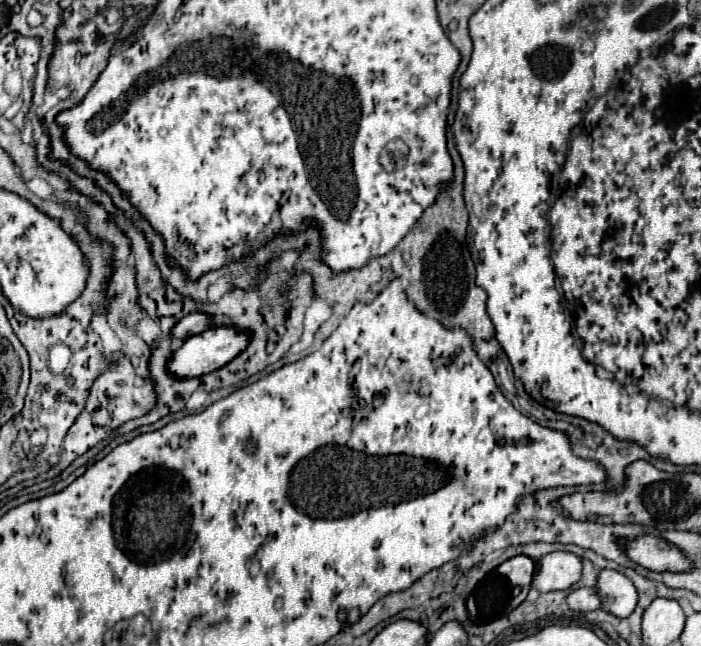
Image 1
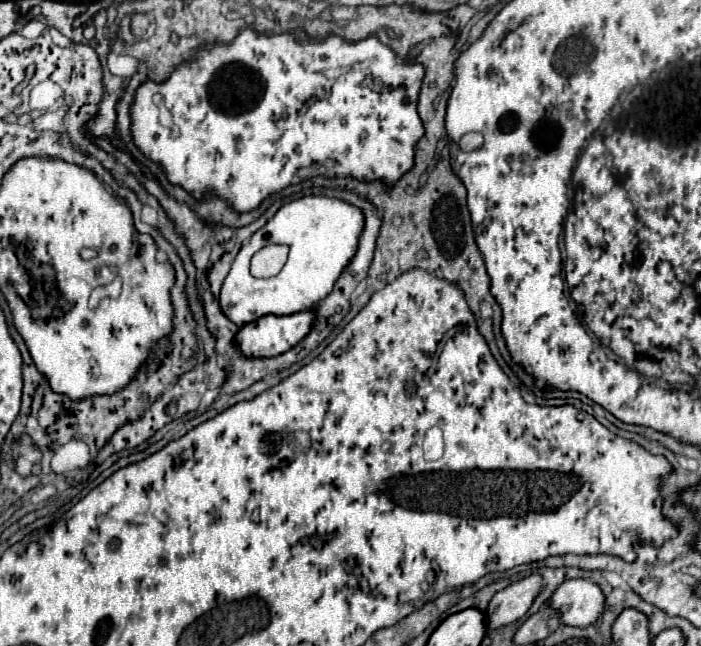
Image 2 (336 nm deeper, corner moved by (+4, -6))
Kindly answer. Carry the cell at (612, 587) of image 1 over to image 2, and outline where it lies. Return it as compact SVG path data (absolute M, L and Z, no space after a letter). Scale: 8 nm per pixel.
M565 580L547 604L559 612L561 624L585 628L601 616L605 596L591 580Z

